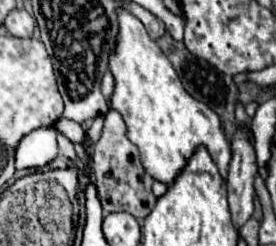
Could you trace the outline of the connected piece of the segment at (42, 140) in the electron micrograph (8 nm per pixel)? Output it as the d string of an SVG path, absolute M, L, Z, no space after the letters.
M38 128L16 146L16 168L40 168L58 156L54 128Z

